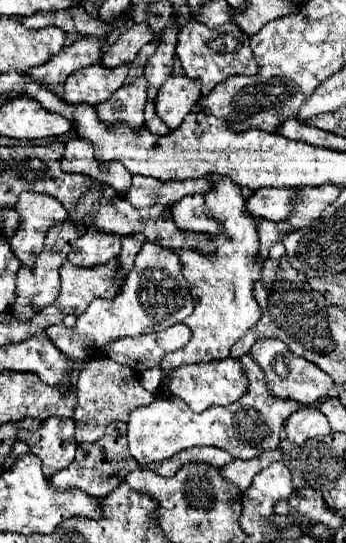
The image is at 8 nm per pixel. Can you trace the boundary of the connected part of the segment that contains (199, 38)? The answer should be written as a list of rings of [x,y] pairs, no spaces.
[[[195,19],[189,21],[179,33],[177,57],[181,59],[185,75],[189,79],[201,81],[203,95],[207,95],[217,83],[223,83],[223,79],[231,75],[255,75],[259,71],[259,65],[255,63],[253,51],[249,47],[249,37],[243,35],[243,31],[237,25],[223,25],[221,29],[209,29],[203,23],[197,23]]]

